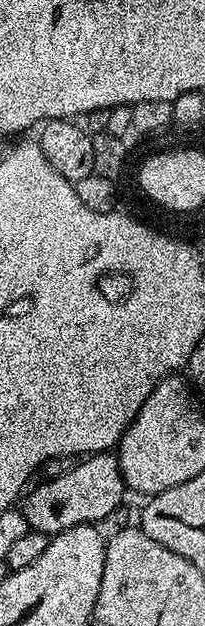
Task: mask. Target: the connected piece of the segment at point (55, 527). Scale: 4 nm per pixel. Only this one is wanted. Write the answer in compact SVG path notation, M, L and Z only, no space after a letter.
M92 453L80 458L75 467L69 469L69 473L61 473L61 477L43 479L33 487L22 496L23 517L30 530L40 531L48 537L65 529L73 529L73 525L102 524L102 519L109 518L118 509L119 502L123 499L123 491L125 492L119 462L111 453Z

